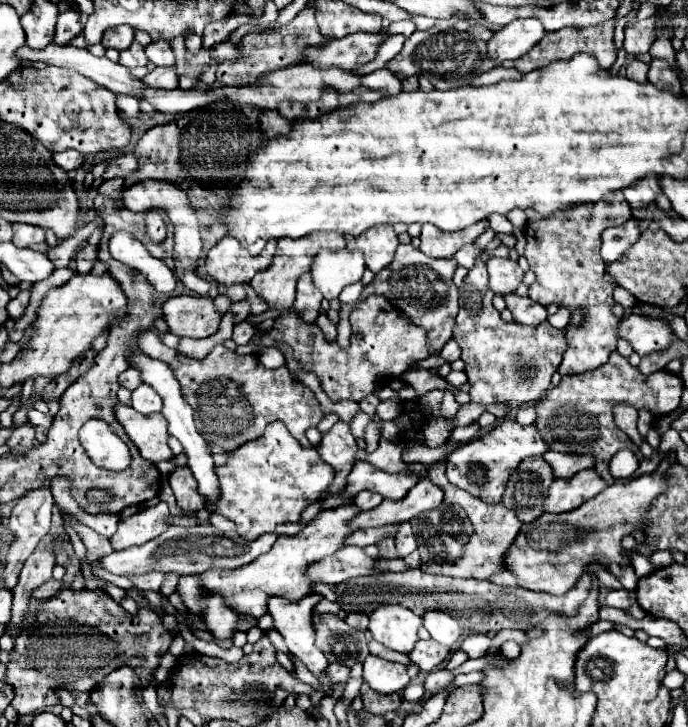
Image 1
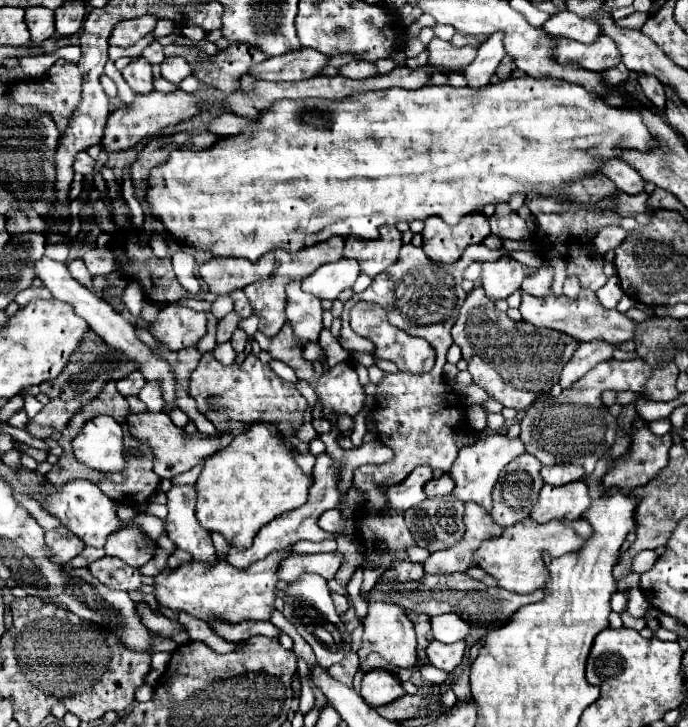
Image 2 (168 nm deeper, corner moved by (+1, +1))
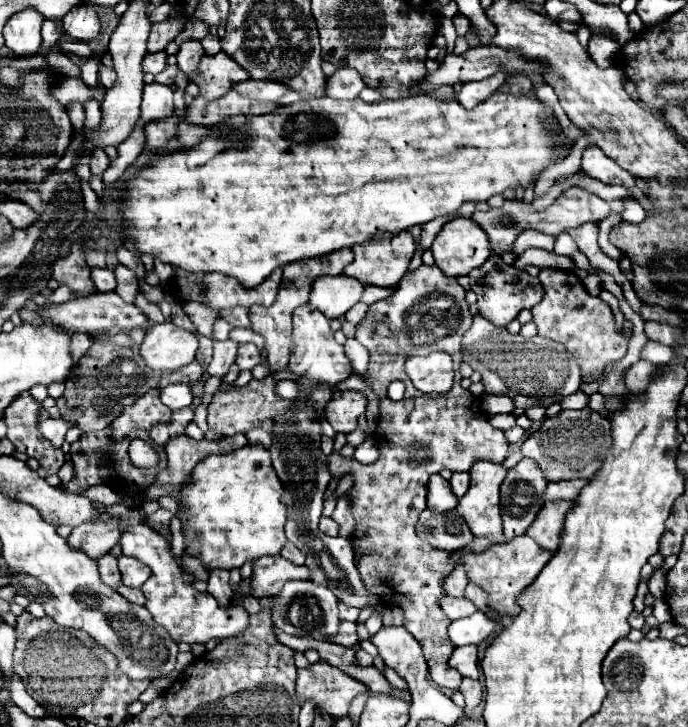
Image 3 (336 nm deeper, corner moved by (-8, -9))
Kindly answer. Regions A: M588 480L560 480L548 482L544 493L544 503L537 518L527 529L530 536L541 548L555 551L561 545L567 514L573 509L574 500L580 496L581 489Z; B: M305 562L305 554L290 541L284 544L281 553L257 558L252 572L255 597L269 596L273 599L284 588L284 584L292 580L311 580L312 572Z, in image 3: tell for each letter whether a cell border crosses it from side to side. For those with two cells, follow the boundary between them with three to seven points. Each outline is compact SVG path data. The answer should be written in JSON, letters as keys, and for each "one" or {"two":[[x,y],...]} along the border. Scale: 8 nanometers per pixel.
{"A":{"two":[[544,501],[553,499],[573,501]]},"B":{"two":[[280,555],[289,561],[304,565]]}}

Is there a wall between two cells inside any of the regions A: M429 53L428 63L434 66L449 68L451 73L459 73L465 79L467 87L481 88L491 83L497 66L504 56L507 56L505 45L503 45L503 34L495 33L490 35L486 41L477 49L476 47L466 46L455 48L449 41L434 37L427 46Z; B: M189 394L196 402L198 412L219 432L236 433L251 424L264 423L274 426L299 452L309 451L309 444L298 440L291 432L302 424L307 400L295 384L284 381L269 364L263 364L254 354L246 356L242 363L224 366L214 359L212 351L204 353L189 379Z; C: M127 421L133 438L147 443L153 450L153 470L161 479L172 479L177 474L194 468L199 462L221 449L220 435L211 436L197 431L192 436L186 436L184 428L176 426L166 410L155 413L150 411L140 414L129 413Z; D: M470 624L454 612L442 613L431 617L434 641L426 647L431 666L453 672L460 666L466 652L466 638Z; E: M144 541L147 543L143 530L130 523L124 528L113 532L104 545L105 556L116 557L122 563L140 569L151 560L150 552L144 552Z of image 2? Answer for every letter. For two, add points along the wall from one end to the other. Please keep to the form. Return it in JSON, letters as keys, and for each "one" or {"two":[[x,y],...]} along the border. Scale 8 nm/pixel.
{"A":{"two":[[477,49],[476,54],[460,73]]},"B":"one","C":"one","D":{"two":[[463,639],[449,643],[438,639],[435,640]]},"E":"one"}

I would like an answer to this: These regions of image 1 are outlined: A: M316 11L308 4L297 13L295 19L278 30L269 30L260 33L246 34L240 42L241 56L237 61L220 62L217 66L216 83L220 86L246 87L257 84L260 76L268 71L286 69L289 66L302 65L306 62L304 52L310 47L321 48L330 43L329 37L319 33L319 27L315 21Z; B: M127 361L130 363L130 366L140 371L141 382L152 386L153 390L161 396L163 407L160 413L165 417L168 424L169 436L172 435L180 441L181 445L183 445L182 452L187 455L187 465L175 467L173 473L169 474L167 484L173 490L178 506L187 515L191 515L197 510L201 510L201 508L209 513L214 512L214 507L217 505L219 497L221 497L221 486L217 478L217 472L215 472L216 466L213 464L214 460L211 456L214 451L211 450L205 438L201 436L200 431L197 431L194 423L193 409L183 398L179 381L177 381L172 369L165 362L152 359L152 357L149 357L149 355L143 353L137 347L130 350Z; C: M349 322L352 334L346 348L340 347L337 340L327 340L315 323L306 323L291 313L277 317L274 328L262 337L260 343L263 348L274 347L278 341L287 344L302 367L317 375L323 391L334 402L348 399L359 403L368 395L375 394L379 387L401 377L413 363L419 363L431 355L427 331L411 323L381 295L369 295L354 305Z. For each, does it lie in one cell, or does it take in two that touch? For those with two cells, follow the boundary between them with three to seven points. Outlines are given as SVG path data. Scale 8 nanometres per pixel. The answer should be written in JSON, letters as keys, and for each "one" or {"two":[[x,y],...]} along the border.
{"A":"one","B":{"two":[[185,466],[190,470],[196,481],[202,507]]},"C":"one"}

